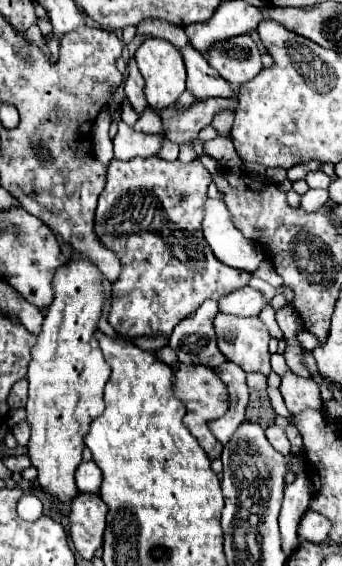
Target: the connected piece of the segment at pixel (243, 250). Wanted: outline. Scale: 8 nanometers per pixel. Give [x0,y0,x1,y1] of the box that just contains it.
[203,198,265,274]

